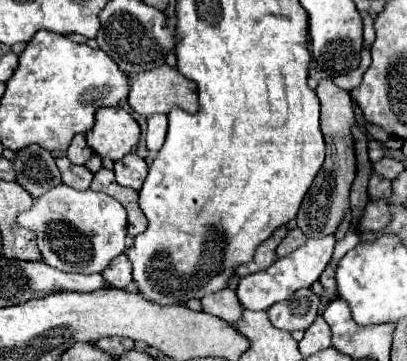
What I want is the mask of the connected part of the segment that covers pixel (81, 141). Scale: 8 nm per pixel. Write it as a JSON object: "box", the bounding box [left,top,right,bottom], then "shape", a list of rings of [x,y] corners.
{"box":[67,133,93,165],"shape":[[[79,133],[73,137],[69,149],[67,149],[67,157],[75,163],[75,165],[85,165],[85,161],[93,155],[93,149],[87,145],[85,135]]]}

